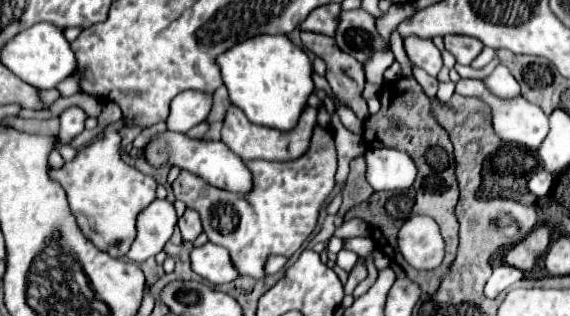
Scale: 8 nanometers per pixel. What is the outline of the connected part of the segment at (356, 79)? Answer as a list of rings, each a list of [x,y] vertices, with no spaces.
[[[301,32],[301,42],[307,50],[311,50],[315,56],[319,56],[327,64],[327,82],[335,94],[335,98],[349,106],[359,120],[365,120],[369,116],[367,104],[361,96],[365,86],[365,74],[363,66],[351,58],[349,54],[341,52],[333,38],[313,32]]]

